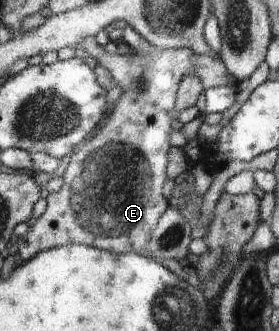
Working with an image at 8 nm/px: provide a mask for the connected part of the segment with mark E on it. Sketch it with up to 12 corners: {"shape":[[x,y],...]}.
{"shape":[[81,39],[120,98],[17,238],[147,246],[167,212],[179,83],[237,82],[186,48],[108,53]]}

